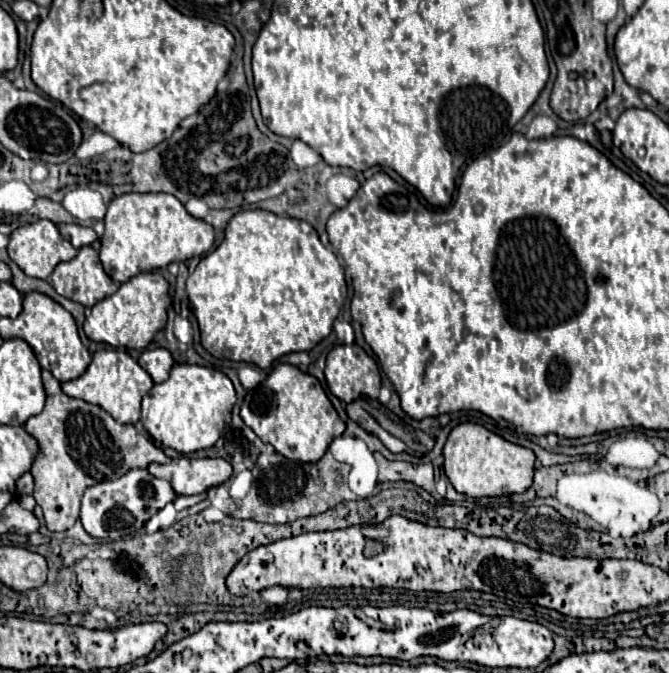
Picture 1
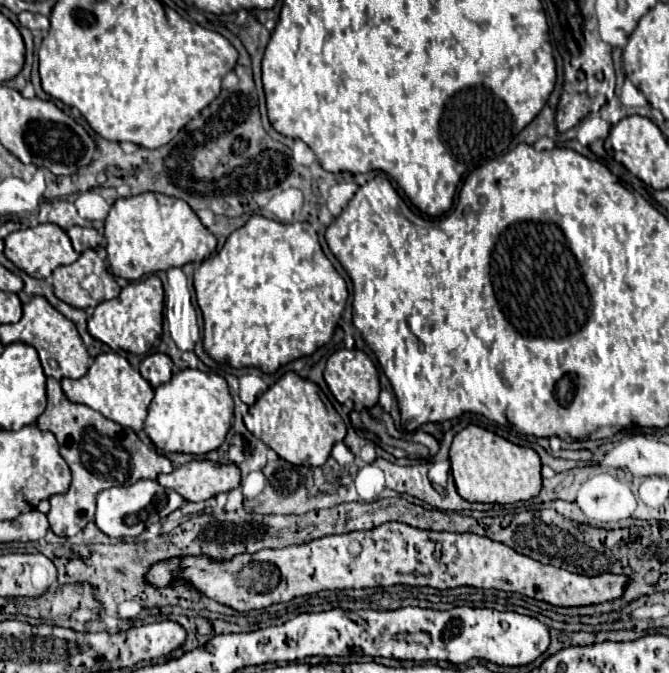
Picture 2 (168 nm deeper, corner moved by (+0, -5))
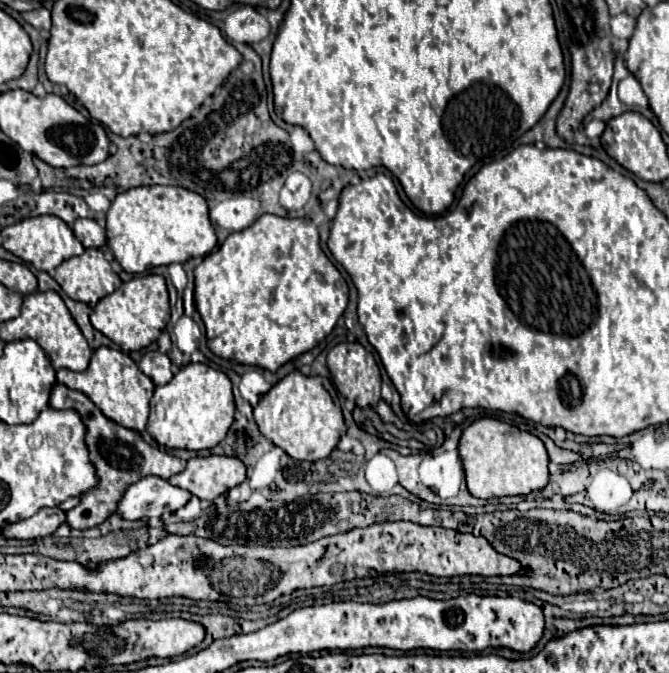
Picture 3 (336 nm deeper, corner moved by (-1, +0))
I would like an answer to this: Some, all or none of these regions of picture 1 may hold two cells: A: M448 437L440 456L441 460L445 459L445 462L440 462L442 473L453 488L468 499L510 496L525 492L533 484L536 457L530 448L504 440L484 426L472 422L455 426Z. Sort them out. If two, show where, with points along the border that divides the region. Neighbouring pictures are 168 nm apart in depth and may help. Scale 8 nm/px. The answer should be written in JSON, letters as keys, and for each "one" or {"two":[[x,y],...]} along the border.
{"A":"one"}

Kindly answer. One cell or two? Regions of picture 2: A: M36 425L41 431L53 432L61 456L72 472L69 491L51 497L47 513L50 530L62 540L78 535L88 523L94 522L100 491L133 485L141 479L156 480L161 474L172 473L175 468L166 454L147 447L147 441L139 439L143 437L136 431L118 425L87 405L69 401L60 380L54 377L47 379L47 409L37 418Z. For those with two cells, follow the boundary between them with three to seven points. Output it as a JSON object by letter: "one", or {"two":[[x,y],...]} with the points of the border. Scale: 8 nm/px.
{"A":"one"}

